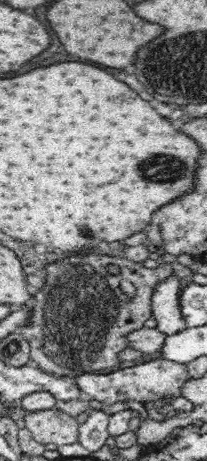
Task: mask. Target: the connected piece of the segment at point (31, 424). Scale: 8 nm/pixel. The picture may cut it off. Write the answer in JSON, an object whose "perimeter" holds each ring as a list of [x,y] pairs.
{"perimeter":[[[57,409],[27,411],[23,420],[32,437],[41,444],[73,444],[78,442],[80,425],[75,417]]]}

